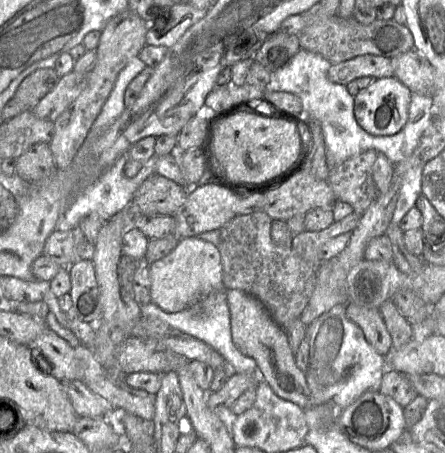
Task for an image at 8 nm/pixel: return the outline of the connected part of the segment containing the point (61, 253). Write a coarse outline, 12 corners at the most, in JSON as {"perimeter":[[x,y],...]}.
{"perimeter":[[78,226],[57,229],[43,254],[69,267],[90,258]]}

